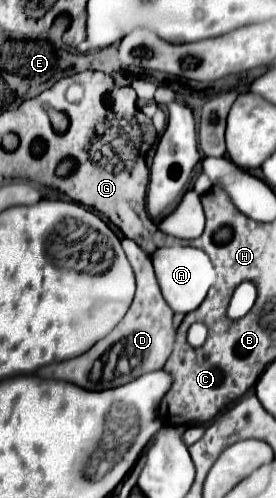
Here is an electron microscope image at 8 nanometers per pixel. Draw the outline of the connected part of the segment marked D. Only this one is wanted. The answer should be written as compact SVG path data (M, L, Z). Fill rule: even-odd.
M123 239L123 249L127 253L129 263L135 269L135 275L137 275L137 293L135 293L131 309L123 317L121 325L117 325L103 341L95 343L87 353L83 353L75 359L51 363L47 367L37 369L35 373L39 377L67 381L67 383L79 385L89 391L105 391L105 389L125 385L125 383L141 377L143 373L157 371L165 365L165 361L173 349L173 341L175 341L175 329L171 323L173 311L161 297L161 291L159 291L159 285L157 285L157 279L153 273L151 257L145 251L141 251L139 245L131 239Z

